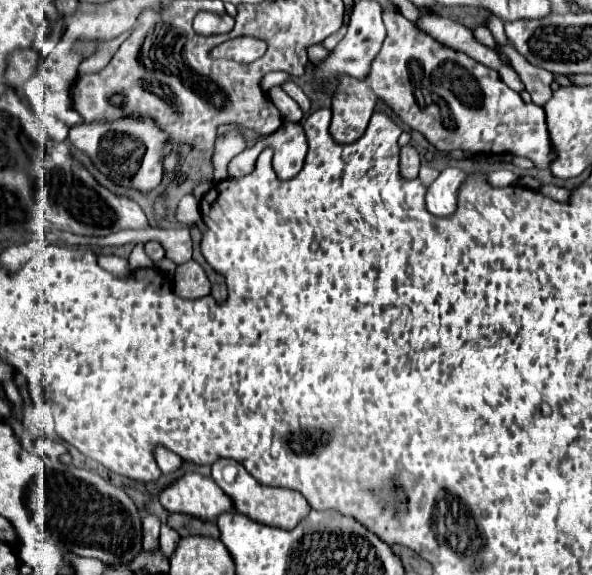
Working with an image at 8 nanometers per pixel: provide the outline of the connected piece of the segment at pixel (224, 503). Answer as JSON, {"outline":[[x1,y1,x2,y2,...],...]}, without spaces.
{"outline":[[187,473,163,489,159,501,169,513,185,513,211,523,215,523,221,513,235,511,231,497,227,497,211,477,199,473]]}

